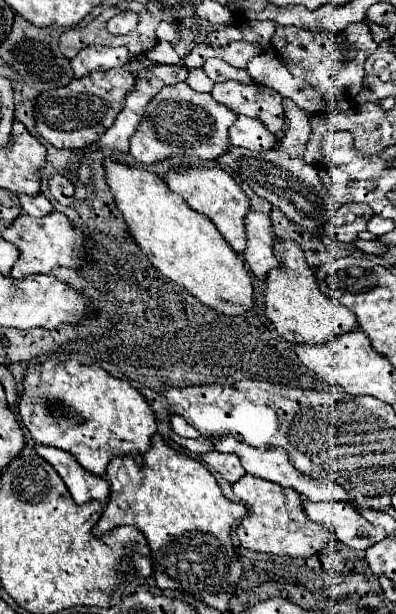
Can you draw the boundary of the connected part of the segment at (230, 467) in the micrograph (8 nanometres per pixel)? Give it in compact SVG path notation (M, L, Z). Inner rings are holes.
M208 451L208 453L200 455L200 461L214 467L228 483L236 483L240 477L246 475L244 467L240 465L240 459L236 459L236 455L232 455L232 453Z

